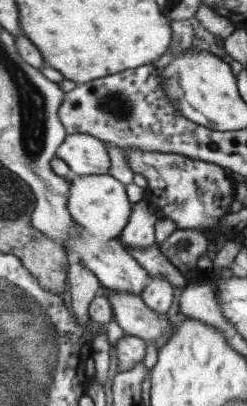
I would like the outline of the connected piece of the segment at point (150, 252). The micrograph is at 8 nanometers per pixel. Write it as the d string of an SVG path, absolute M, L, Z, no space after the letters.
M156 242L147 249L131 249L127 245L123 245L123 248L137 261L141 268L147 271L149 279L159 274L169 281L173 288L180 287L183 289L187 285L187 280L167 261L166 257L161 255Z

